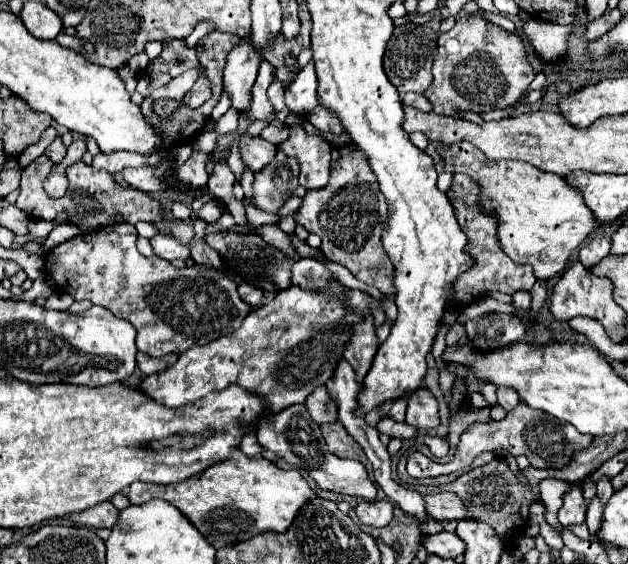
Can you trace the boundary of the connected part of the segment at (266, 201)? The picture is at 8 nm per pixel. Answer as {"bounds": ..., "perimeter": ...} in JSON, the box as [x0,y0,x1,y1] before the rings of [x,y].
{"bounds":[253,150,299,214],"perimeter":[[[277,150],[273,162],[255,174],[253,182],[255,204],[265,212],[277,214],[283,202],[291,198],[291,186],[297,182],[297,176],[299,160],[285,156],[283,150]]]}

